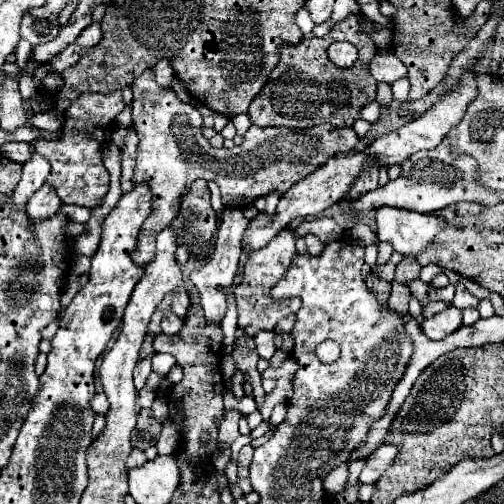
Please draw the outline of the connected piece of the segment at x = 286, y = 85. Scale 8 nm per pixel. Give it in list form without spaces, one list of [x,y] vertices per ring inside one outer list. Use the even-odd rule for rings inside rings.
[[[350,15],[340,21],[326,37],[302,39],[296,45],[284,43],[280,49],[280,61],[272,69],[264,89],[252,99],[248,107],[248,117],[252,125],[258,127],[292,127],[306,129],[320,123],[330,123],[332,127],[352,127],[360,117],[366,103],[376,99],[376,79],[372,77],[368,65],[378,47],[364,35],[358,27],[358,15]],[[333,41],[348,41],[358,47],[358,61],[350,69],[338,69],[328,59],[326,49]]]

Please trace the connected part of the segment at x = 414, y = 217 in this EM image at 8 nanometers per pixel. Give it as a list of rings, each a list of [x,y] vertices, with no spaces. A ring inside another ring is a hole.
[[[380,207],[376,213],[376,235],[388,241],[404,257],[418,257],[428,243],[448,225],[446,219],[430,213],[408,211],[400,207]]]

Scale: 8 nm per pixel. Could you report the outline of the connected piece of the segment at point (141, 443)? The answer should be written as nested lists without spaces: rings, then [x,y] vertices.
[[[140,409],[138,413],[138,423],[132,429],[132,445],[140,451],[144,451],[150,445],[156,445],[160,437],[162,425],[156,421],[154,413],[150,409]]]

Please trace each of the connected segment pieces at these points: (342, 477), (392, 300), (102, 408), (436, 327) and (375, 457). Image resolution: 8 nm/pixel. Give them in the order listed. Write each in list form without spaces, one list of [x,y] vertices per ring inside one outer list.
[[[343,463],[342,465],[335,467],[323,479],[323,487],[328,494],[335,496],[344,489],[347,478],[348,478],[348,465],[346,463]]]
[[[391,283],[391,293],[389,295],[388,305],[392,311],[396,311],[402,317],[409,316],[408,303],[410,290],[406,285],[400,283]]]
[[[96,393],[96,395],[90,399],[90,407],[92,407],[96,413],[106,415],[106,411],[108,411],[108,399],[106,399],[106,395],[104,395],[104,393]]]
[[[446,307],[442,313],[424,319],[422,323],[422,331],[428,339],[444,339],[446,335],[450,335],[452,331],[456,331],[462,325],[462,315],[458,307]]]
[[[380,445],[378,449],[374,449],[366,459],[364,459],[364,467],[362,467],[362,473],[358,477],[360,483],[374,483],[384,467],[388,463],[392,463],[392,459],[398,455],[398,451],[394,449],[394,445]]]

